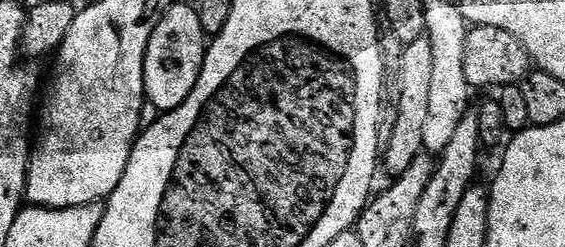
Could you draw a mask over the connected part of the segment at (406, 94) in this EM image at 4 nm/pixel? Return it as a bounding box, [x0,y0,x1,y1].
[381,40,433,177]

